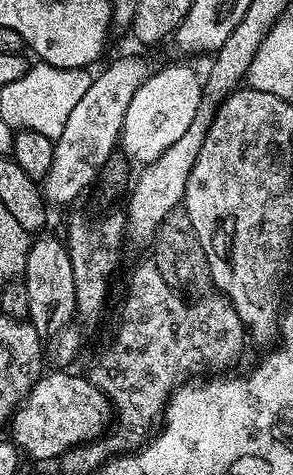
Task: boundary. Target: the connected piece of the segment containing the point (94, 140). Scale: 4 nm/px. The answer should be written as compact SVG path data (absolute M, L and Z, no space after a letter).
M123 56L113 61L99 76L92 79L88 91L81 96L76 107L69 112L69 117L62 129L61 136L57 138L53 154L53 163L49 172L41 180L43 197L52 205L67 204L79 197L102 173L102 169L116 153L124 126L125 113L128 112L129 103L137 88L141 86L149 73L149 67L139 58Z

